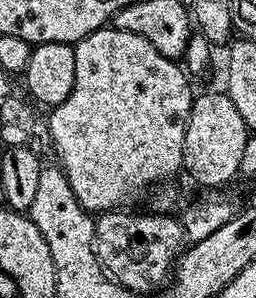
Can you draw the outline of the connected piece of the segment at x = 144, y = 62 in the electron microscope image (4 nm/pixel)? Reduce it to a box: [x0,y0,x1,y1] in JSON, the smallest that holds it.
[48,25,194,213]

